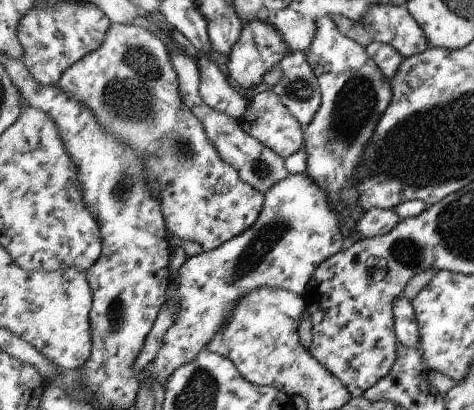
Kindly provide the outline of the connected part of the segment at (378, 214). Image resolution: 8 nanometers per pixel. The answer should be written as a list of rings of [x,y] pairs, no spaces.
[[[371,208],[355,225],[356,240],[362,240],[377,235],[385,235],[393,230],[401,220],[393,209]]]

